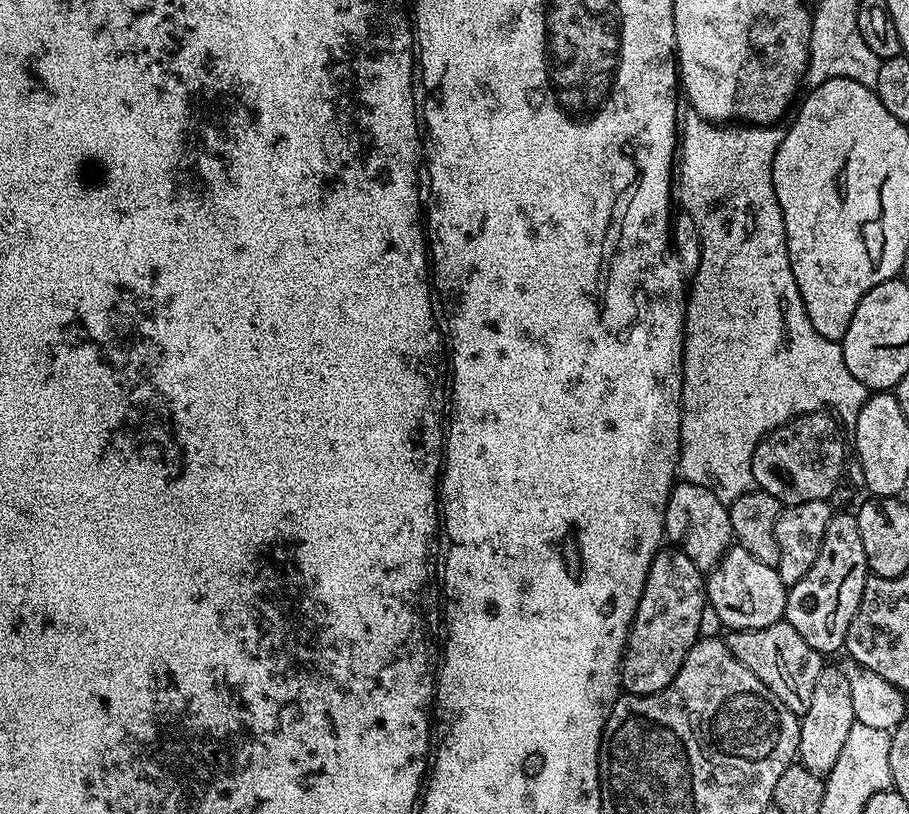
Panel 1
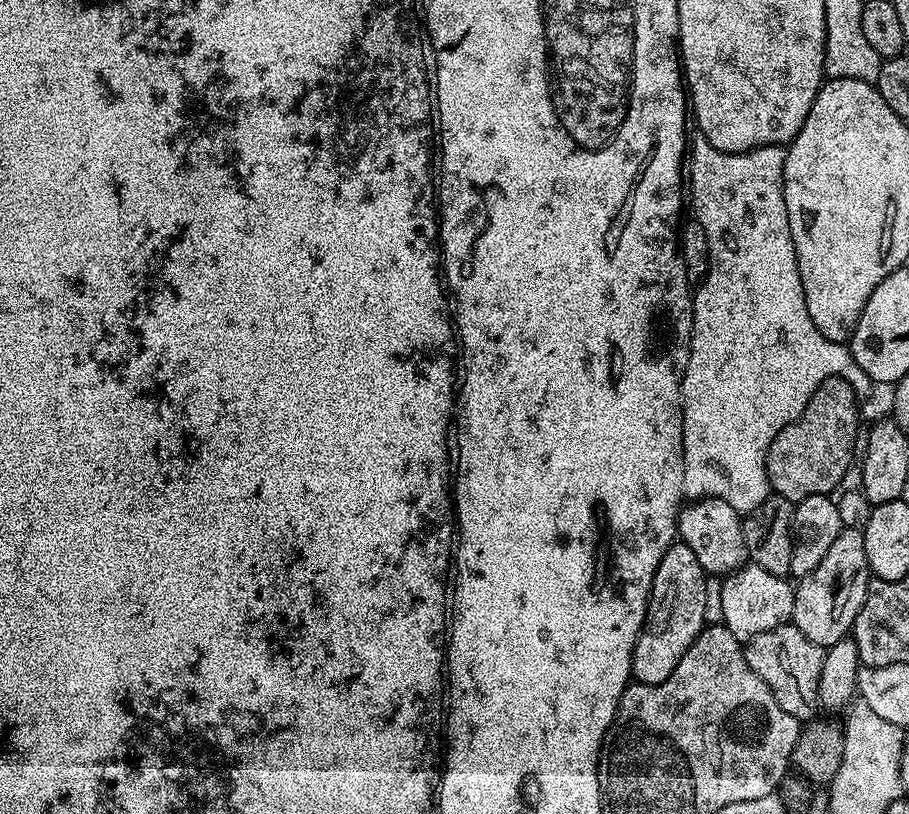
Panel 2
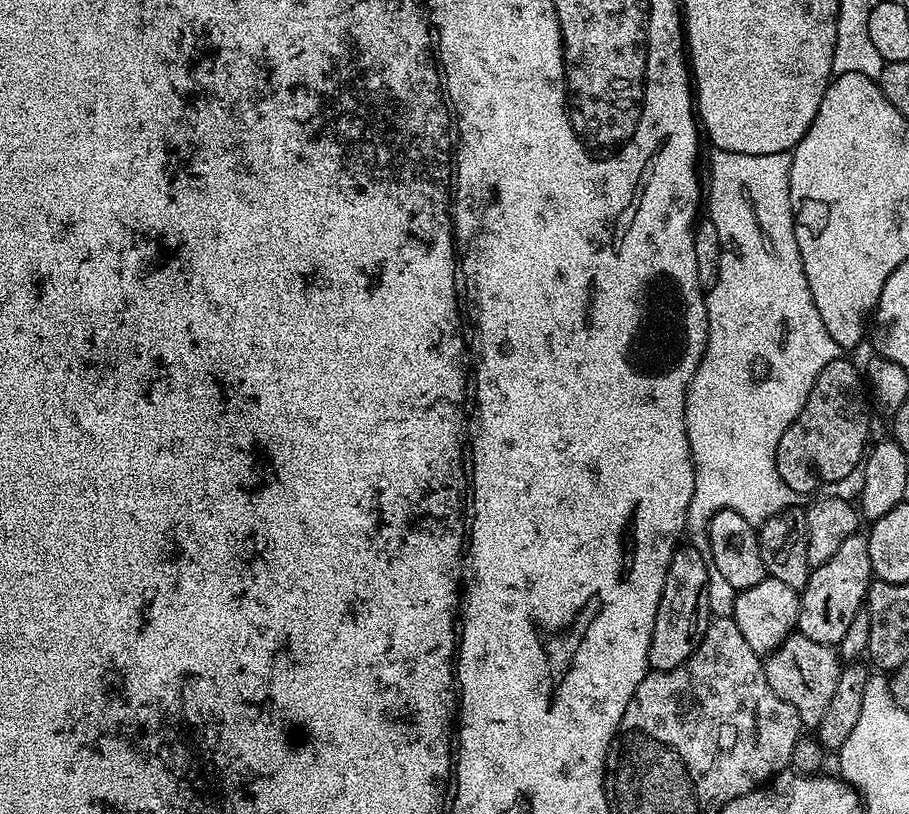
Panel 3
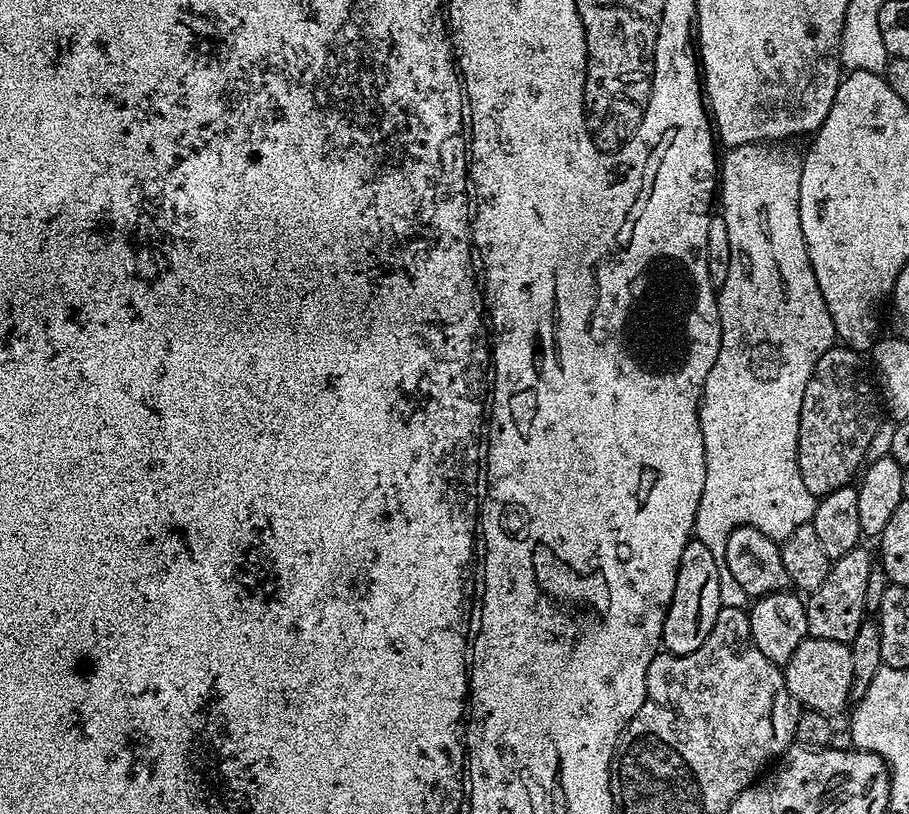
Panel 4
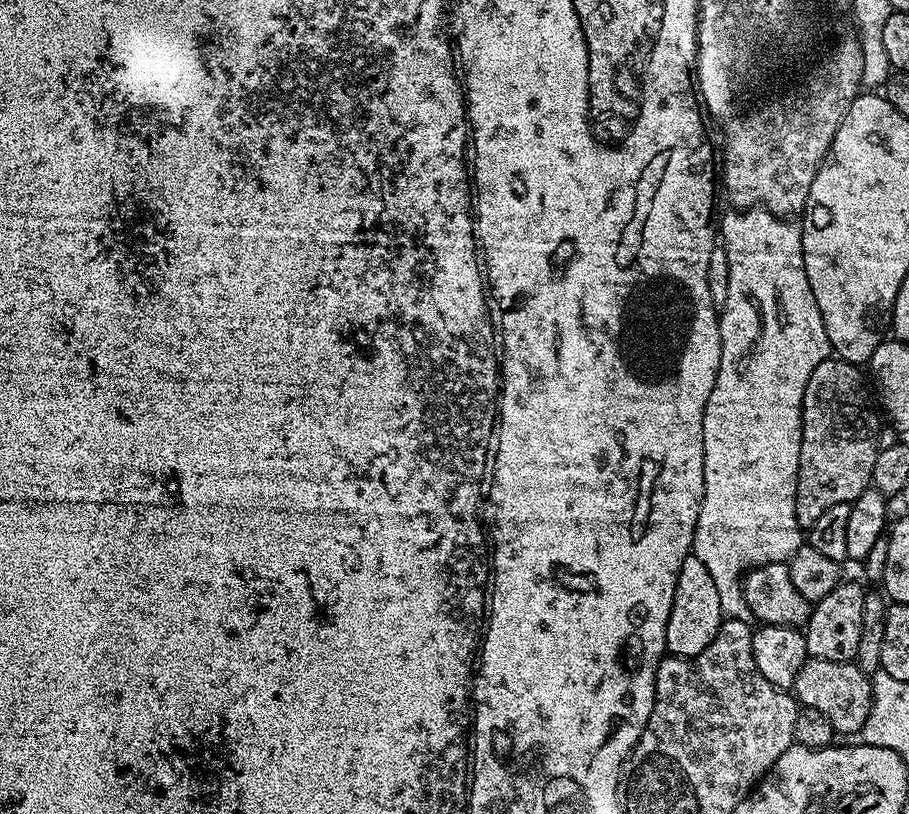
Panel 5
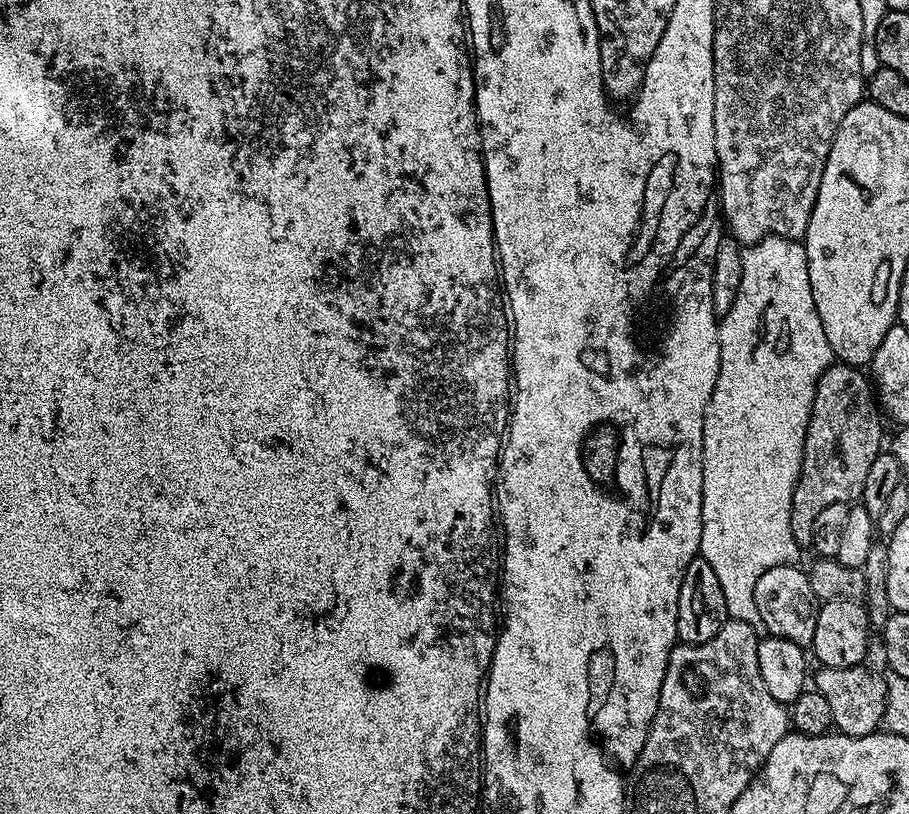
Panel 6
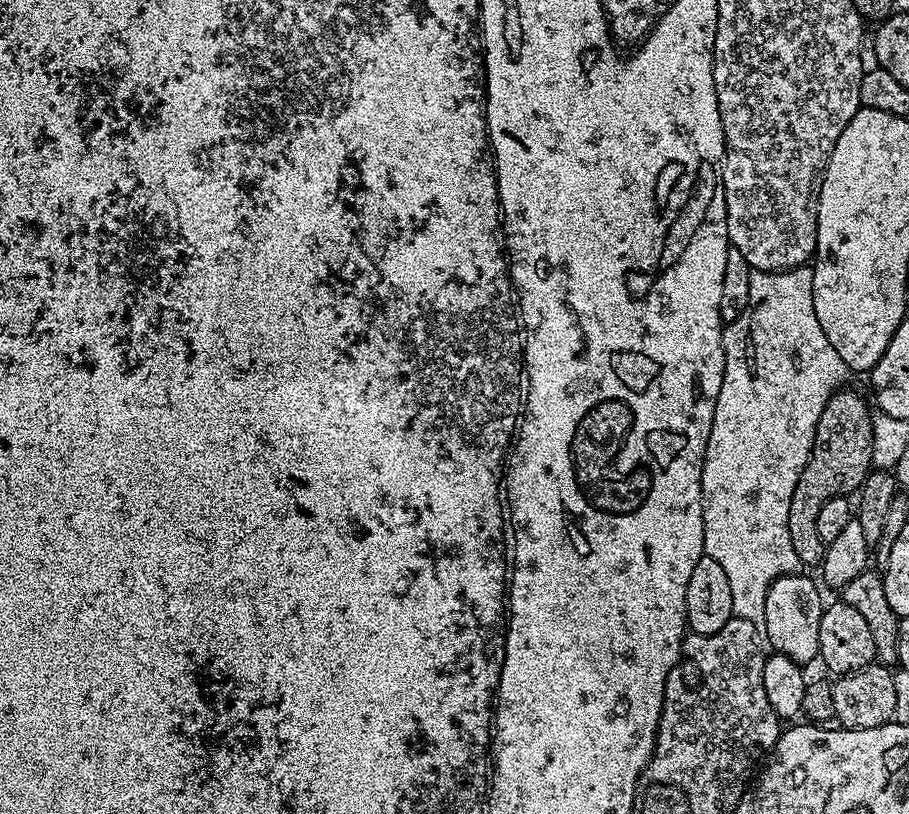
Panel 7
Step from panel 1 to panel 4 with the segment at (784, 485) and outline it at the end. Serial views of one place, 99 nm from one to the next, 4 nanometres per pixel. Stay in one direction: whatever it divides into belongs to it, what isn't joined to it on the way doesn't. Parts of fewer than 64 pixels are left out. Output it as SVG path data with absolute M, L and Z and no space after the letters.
M833 346L818 358L818 366L814 366L814 374L810 382L806 382L806 394L802 398L796 459L802 482L806 482L810 494L823 498L834 490L849 487L857 479L880 428L876 400L878 404L877 393L876 396L872 393L860 373L860 356L854 349Z

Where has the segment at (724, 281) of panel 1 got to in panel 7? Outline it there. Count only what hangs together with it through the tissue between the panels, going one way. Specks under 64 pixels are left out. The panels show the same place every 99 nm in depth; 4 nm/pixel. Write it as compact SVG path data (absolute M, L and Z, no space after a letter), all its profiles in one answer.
M808 266L791 268L785 272L753 271L750 278L750 302L748 311L744 312L733 324L724 328L724 373L722 374L722 390L718 390L718 402L714 406L712 433L704 451L702 466L702 500L704 502L704 554L714 558L718 566L730 582L730 602L732 615L737 620L754 622L763 625L766 618L766 590L778 578L793 575L797 571L798 561L794 554L794 546L790 546L790 498L794 498L794 486L812 456L814 430L818 430L818 418L822 418L822 410L826 410L826 402L830 402L833 394L841 391L850 377L850 369L842 358L838 358L838 350L830 346L830 338L822 331L818 322L818 314L814 314L814 278L812 269Z

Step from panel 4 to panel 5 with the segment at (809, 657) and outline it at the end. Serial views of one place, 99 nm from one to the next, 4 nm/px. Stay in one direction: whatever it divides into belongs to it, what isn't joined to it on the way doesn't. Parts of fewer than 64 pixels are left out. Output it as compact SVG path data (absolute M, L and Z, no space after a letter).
M809 658L805 660L802 670L798 670L794 695L805 709L820 712L832 724L833 733L859 733L870 714L872 682L869 673L864 672L855 662L843 664Z

